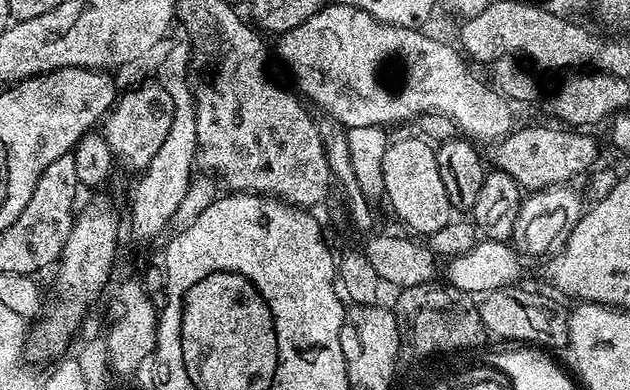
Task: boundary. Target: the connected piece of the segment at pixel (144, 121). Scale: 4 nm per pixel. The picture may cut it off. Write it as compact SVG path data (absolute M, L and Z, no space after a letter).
M150 79L134 88L127 88L117 98L114 108L104 121L104 136L115 158L121 163L123 161L130 169L146 169L167 138L172 124L172 113L172 99L157 80Z

